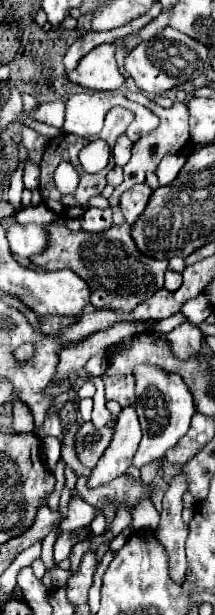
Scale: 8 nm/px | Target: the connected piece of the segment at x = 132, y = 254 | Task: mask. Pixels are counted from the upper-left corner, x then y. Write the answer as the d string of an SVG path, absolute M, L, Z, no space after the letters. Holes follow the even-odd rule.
M49 224L49 246L43 254L31 258L41 270L61 270L69 268L79 274L93 292L93 306L95 308L109 308L109 310L133 310L139 302L151 298L155 290L163 286L163 274L167 268L167 260L157 260L145 256L137 250L131 234L129 224L121 224L121 228L111 228L101 234L89 232L73 232L67 226ZM131 278L133 278L133 292L131 292Z

